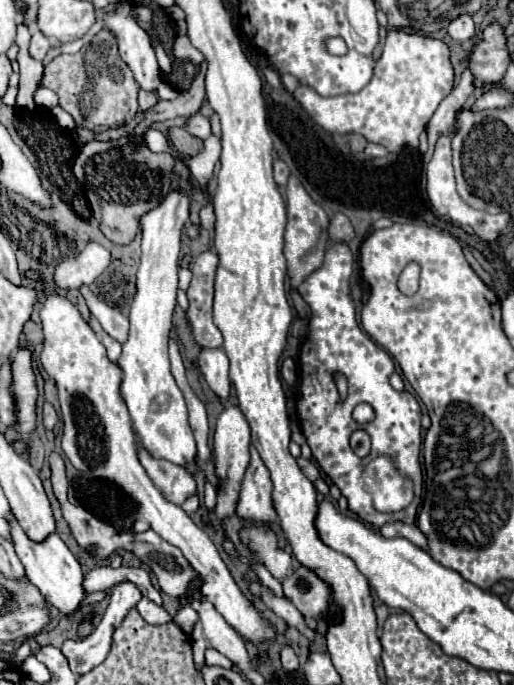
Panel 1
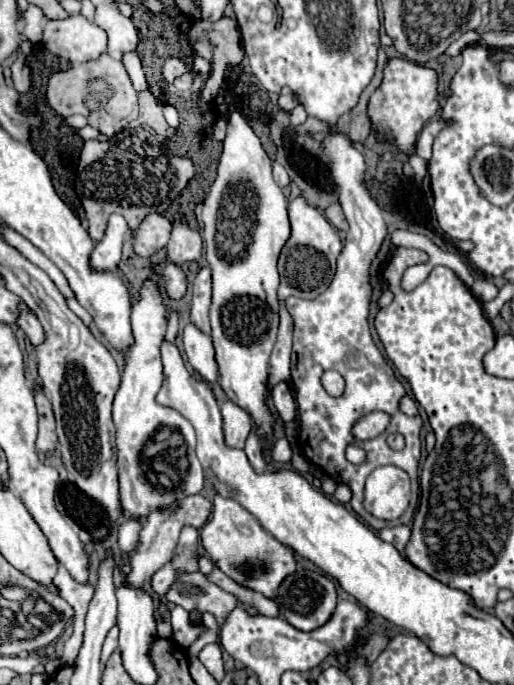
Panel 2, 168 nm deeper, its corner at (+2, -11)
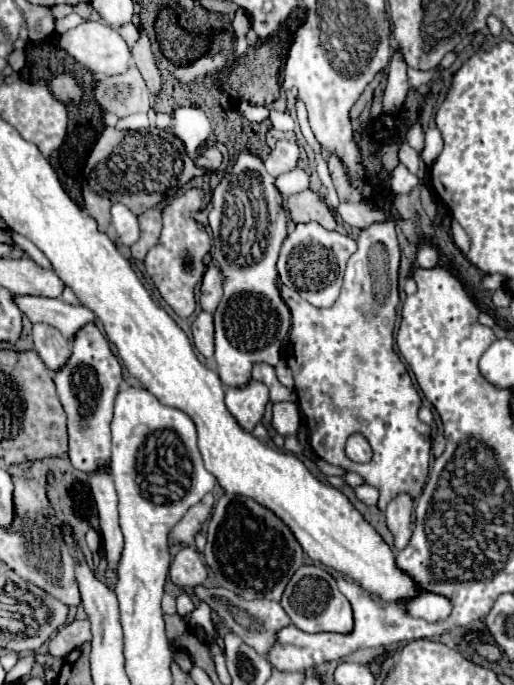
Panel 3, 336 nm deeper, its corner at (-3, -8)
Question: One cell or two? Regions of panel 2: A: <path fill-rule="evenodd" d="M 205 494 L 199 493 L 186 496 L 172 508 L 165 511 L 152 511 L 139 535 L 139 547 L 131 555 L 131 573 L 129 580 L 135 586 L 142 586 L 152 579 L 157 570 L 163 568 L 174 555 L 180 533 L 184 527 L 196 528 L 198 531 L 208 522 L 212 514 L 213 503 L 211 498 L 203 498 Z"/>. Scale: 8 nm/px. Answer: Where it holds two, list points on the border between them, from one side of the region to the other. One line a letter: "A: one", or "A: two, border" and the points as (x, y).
A: one

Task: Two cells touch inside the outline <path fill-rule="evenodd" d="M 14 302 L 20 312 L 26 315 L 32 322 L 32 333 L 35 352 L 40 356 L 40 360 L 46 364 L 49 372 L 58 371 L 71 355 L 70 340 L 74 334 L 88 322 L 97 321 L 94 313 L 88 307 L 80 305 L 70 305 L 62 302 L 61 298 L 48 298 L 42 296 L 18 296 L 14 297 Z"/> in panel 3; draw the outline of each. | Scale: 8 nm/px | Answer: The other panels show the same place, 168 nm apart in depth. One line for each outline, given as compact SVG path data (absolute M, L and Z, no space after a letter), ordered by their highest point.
M16 295L13 301L32 324L47 323L69 340L84 324L97 321L88 307L82 304L70 305L62 302L61 298Z
M33 323L32 333L35 352L40 360L46 364L49 372L58 371L71 355L70 340L47 323Z

